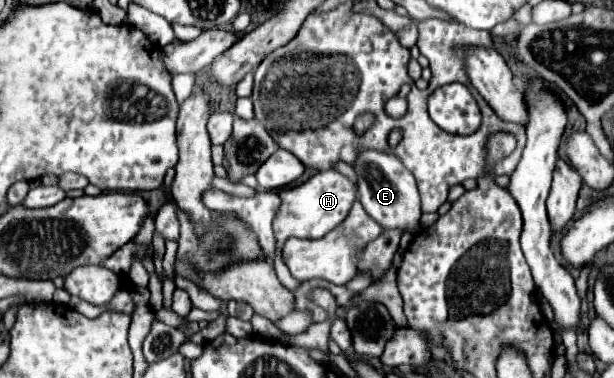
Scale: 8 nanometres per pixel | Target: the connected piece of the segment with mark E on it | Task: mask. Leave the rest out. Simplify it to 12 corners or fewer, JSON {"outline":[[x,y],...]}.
{"outline":[[362,152],[360,202],[384,230],[420,230],[420,194],[396,156]]}

